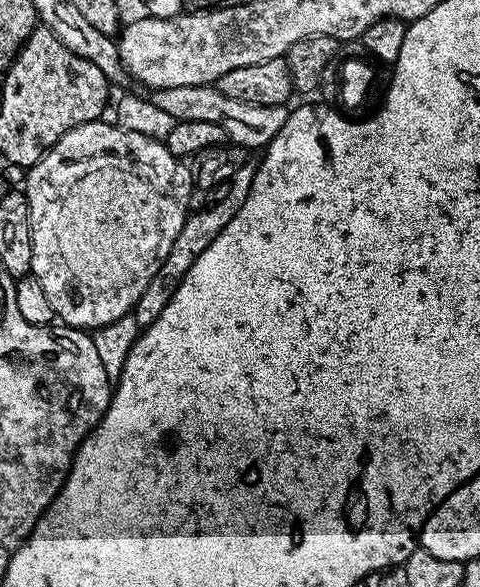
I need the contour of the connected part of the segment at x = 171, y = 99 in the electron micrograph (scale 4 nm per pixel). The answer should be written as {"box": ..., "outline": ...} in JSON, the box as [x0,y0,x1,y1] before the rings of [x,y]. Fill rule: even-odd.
{"box":[150,85,290,151],"outline":[[[215,85],[186,86],[157,90],[151,95],[150,101],[164,112],[168,112],[176,122],[186,120],[206,120],[206,124],[218,124],[228,134],[228,142],[237,142],[248,150],[259,151],[267,148],[282,132],[282,124],[286,124],[290,110],[287,105],[278,104],[246,104],[242,100],[230,100],[230,96],[222,96]]]}

